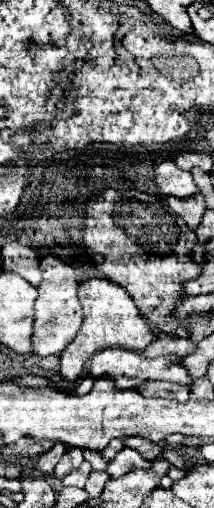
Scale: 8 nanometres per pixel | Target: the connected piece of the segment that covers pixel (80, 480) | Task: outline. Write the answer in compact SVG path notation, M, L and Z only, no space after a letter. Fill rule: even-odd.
M84 461L76 471L72 471L72 473L68 473L66 477L64 477L64 485L76 485L76 487L84 487L86 485L86 479L88 479L88 475L92 473L92 467L90 467L90 463L88 461Z

